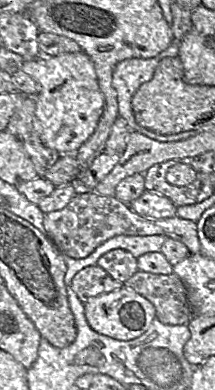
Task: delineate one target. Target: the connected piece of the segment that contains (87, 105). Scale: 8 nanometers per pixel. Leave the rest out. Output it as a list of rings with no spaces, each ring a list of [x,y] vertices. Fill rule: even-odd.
[[[82,51],[54,57],[39,54],[33,60],[25,60],[19,70],[29,75],[39,86],[39,92],[35,97],[34,128],[41,142],[46,147],[56,150],[60,155],[75,154],[94,133],[105,105],[92,60]]]

